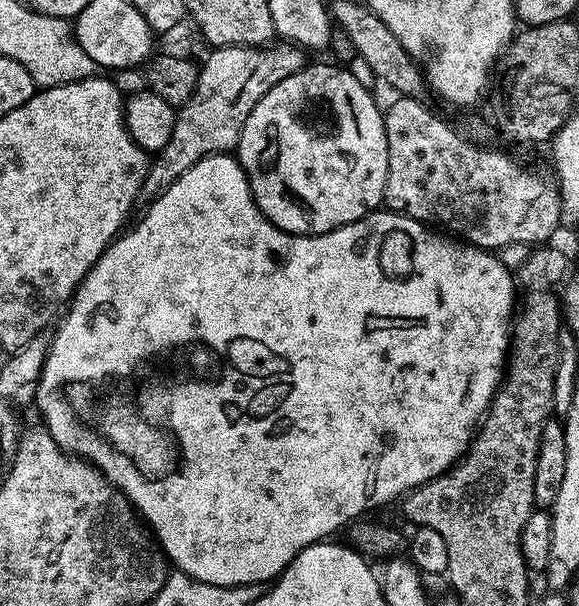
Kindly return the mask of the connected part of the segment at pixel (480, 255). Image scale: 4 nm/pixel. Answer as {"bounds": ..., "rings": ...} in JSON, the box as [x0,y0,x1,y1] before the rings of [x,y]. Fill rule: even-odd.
{"bounds":[35,152,515,586],"rings":[[[229,152],[212,154],[203,160],[199,160],[194,166],[187,168],[187,172],[183,172],[183,176],[179,176],[166,190],[161,191],[150,202],[153,203],[146,208],[145,215],[138,220],[137,226],[131,227],[132,225],[130,225],[128,229],[118,234],[110,242],[109,247],[103,252],[103,256],[99,256],[99,260],[91,267],[85,279],[77,287],[63,317],[60,319],[62,322],[61,327],[57,330],[57,335],[52,335],[49,343],[49,354],[45,357],[41,377],[38,378],[35,387],[35,406],[41,409],[41,414],[45,417],[44,429],[48,430],[49,435],[55,440],[55,444],[59,444],[59,448],[67,454],[88,460],[104,474],[105,480],[110,486],[116,486],[125,495],[125,499],[132,504],[133,509],[147,523],[153,537],[157,539],[158,546],[165,553],[166,559],[180,573],[191,576],[200,582],[219,584],[220,586],[255,586],[272,583],[280,578],[283,571],[291,564],[291,560],[295,560],[295,556],[299,556],[299,552],[311,545],[312,542],[326,541],[330,536],[336,535],[333,533],[340,526],[347,525],[346,527],[348,527],[350,524],[356,523],[362,516],[368,515],[365,514],[368,510],[373,510],[376,506],[385,506],[388,502],[393,501],[396,503],[409,491],[435,480],[440,474],[446,474],[456,462],[460,462],[466,450],[469,449],[469,443],[472,442],[482,418],[485,417],[490,404],[493,403],[497,389],[501,387],[501,380],[505,377],[505,368],[509,356],[511,327],[515,317],[515,298],[513,302],[513,278],[515,278],[515,274],[514,271],[508,270],[498,260],[496,253],[482,250],[480,246],[470,246],[468,242],[458,240],[453,236],[446,236],[444,233],[430,228],[426,223],[417,222],[405,214],[392,212],[384,212],[385,214],[374,212],[368,214],[366,218],[360,218],[351,224],[340,226],[331,232],[323,232],[322,234],[288,234],[275,224],[271,224],[267,220],[267,216],[263,216],[263,212],[259,212],[245,175],[245,169],[242,168],[236,157]],[[273,390],[313,390],[313,418],[309,418],[309,410],[305,406],[273,407],[277,402],[277,394]],[[205,486],[209,490],[218,490],[221,493],[221,502],[225,506],[212,506],[213,498],[209,494],[204,494]]]}

